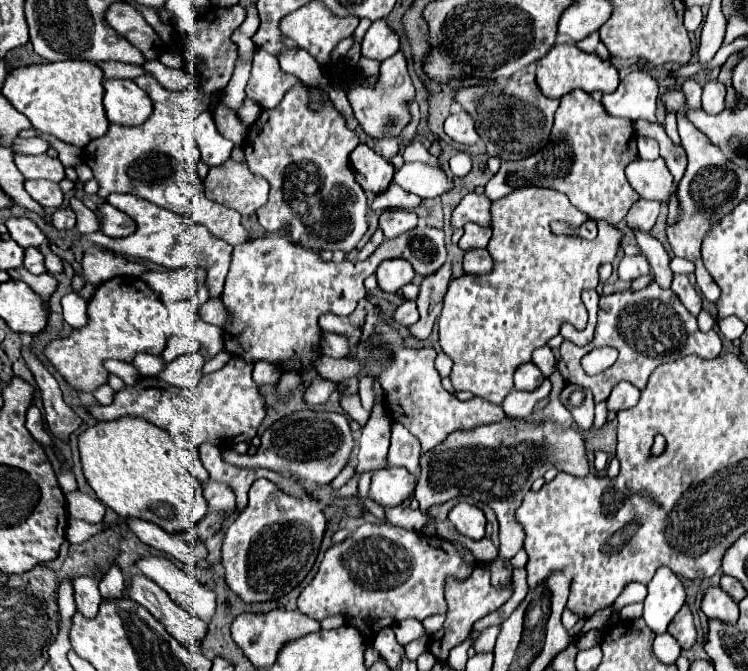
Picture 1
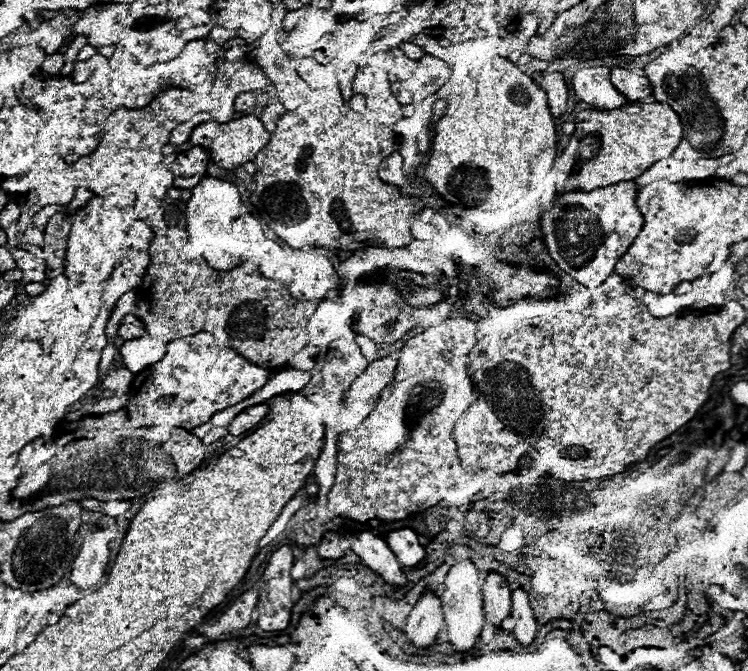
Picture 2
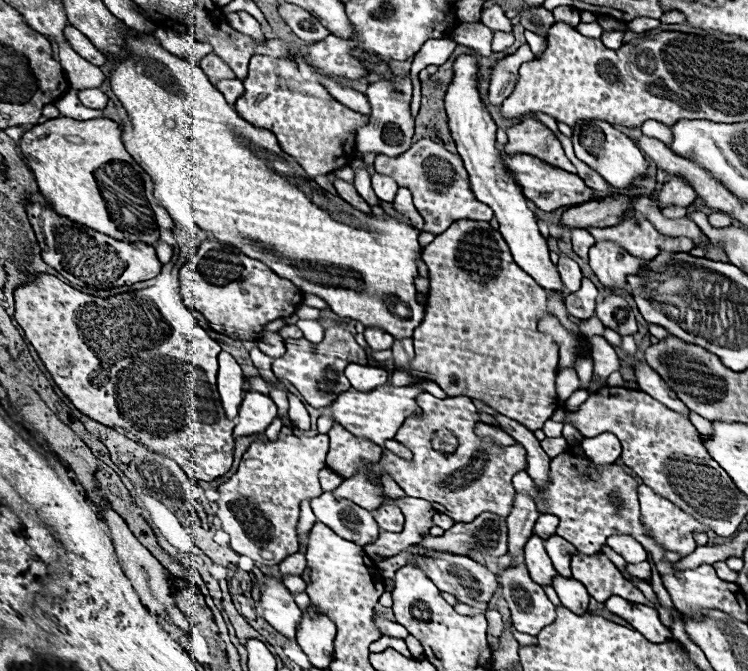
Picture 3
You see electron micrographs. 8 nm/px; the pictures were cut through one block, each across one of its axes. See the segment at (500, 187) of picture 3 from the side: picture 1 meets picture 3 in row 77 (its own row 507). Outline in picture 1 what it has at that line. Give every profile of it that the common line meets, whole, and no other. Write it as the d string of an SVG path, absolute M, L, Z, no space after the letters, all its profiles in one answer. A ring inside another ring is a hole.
M460 502L460 506L454 506L448 514L448 520L452 522L452 526L466 538L472 540L480 540L484 538L484 526L486 526L486 518L484 512L476 506L466 506L464 502Z

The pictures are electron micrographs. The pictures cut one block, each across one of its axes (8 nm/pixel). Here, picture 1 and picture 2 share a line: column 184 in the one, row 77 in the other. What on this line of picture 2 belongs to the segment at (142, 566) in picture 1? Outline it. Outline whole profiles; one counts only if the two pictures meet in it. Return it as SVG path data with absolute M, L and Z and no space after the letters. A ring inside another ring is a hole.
M594 66L594 68L582 68L578 70L572 78L572 90L574 94L584 100L590 102L598 108L618 108L620 104L626 102L626 98L616 92L616 88L610 82L610 68L606 66Z

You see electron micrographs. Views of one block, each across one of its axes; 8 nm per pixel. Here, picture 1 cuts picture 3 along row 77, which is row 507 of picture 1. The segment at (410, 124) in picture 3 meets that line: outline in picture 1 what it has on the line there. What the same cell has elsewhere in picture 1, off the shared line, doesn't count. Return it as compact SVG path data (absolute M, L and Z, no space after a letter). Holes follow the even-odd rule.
M400 506L388 508L388 510L386 510L386 518L388 518L388 522L394 524L394 526L402 526L402 528L406 528L406 530L416 530L416 532L426 524L426 516L424 516L420 510L400 508Z

